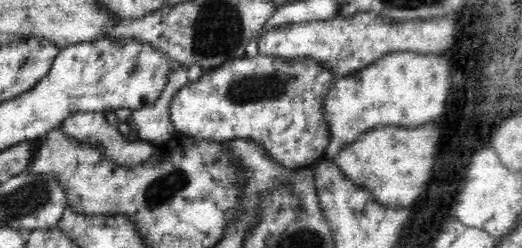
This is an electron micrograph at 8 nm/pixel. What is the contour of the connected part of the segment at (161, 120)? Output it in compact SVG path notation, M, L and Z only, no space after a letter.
M181 66L171 73L165 90L154 105L146 106L132 112L132 121L138 129L139 138L161 145L173 138L176 128L171 120L170 102L181 88L187 85L187 69Z

